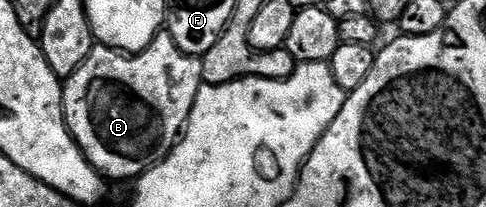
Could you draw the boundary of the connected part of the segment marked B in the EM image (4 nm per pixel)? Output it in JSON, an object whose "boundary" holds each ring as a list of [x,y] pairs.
{"boundary":[[[160,32],[139,54],[124,54],[121,50],[111,50],[108,46],[99,44],[92,50],[91,55],[83,61],[81,68],[77,68],[77,72],[73,72],[73,76],[66,79],[63,88],[63,119],[66,120],[73,140],[79,145],[81,152],[87,157],[91,167],[99,171],[104,179],[131,178],[130,180],[135,180],[138,179],[139,175],[145,173],[147,169],[155,165],[156,162],[162,162],[167,157],[167,153],[179,141],[183,129],[187,126],[193,104],[197,100],[197,92],[203,85],[205,83],[203,81],[202,57],[181,52],[181,48],[177,48],[177,44],[172,40],[171,35],[166,32]]]}

